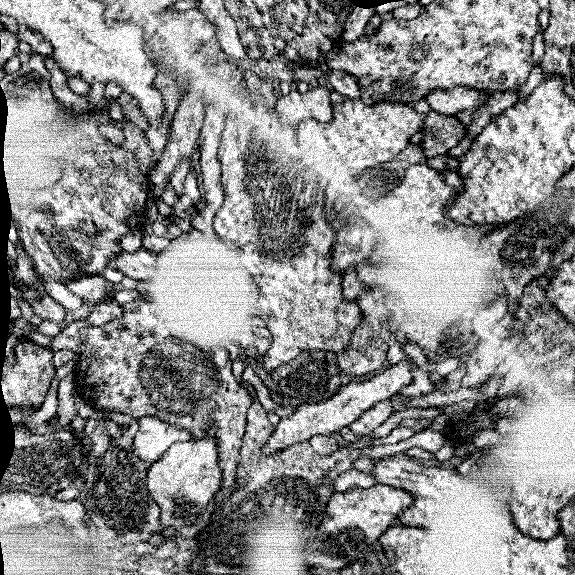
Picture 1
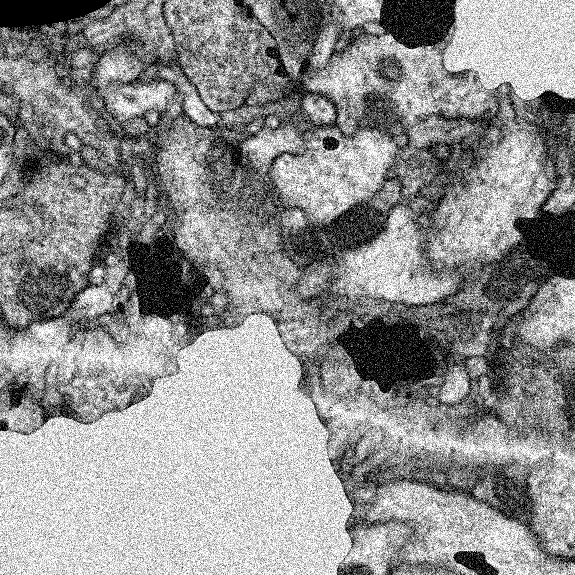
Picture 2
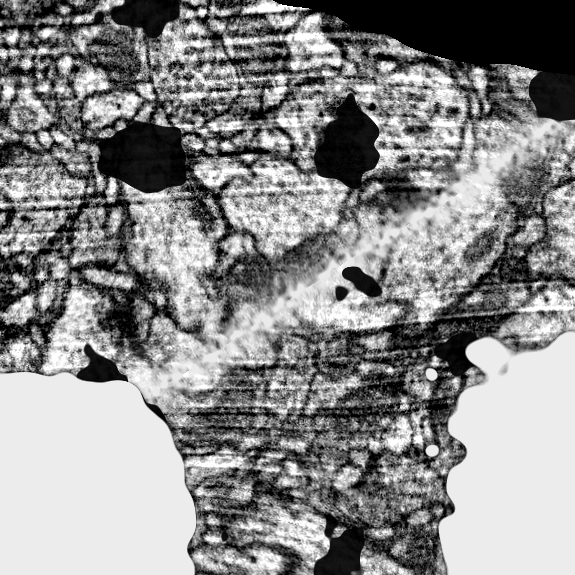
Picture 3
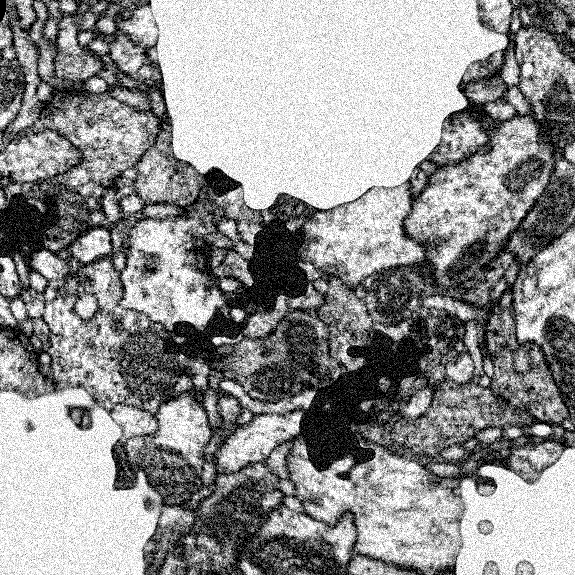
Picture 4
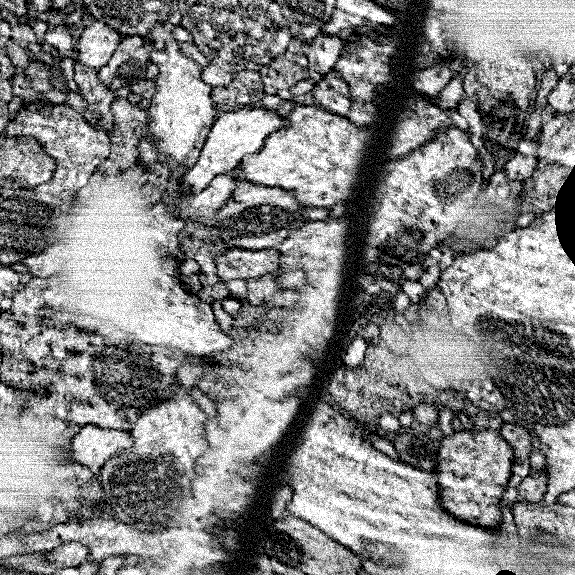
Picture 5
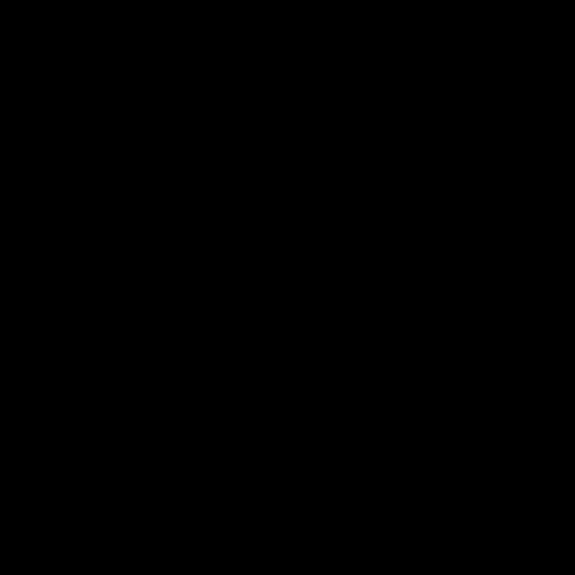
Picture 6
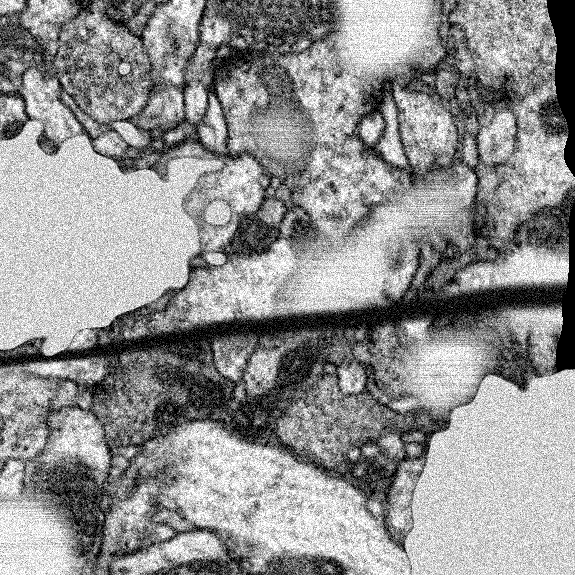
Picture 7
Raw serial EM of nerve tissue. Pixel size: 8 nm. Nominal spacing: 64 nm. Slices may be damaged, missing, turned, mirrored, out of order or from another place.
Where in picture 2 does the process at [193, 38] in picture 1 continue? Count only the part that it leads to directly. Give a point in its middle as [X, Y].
[122, 101]

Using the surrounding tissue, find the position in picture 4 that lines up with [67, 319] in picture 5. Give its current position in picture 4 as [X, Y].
[106, 314]

